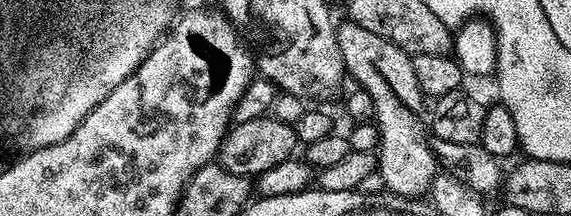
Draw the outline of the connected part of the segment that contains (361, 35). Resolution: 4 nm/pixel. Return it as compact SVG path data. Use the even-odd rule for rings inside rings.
M344 19L344 22L337 24L335 26L336 31L336 42L338 43L338 47L342 51L342 59L344 60L344 68L346 70L347 76L349 78L353 77L355 84L359 86L359 88L366 90L370 96L373 97L375 101L375 116L374 121L375 124L380 128L380 145L382 148L379 150L378 153L378 172L382 175L382 178L385 179L385 187L387 192L396 193L400 197L407 197L409 199L420 199L423 198L425 195L431 194L432 192L432 184L434 183L434 179L436 178L438 169L438 161L437 158L434 156L432 152L432 146L426 140L424 141L424 129L426 133L426 125L419 121L418 118L415 117L414 114L408 113L408 109L420 109L426 104L426 98L423 93L421 93L420 88L418 87L418 78L414 76L414 67L412 66L412 57L406 51L402 51L402 47L398 47L396 44L393 43L390 39L386 39L382 35L374 35L374 31L368 31L366 27L362 27L356 21L351 19Z

